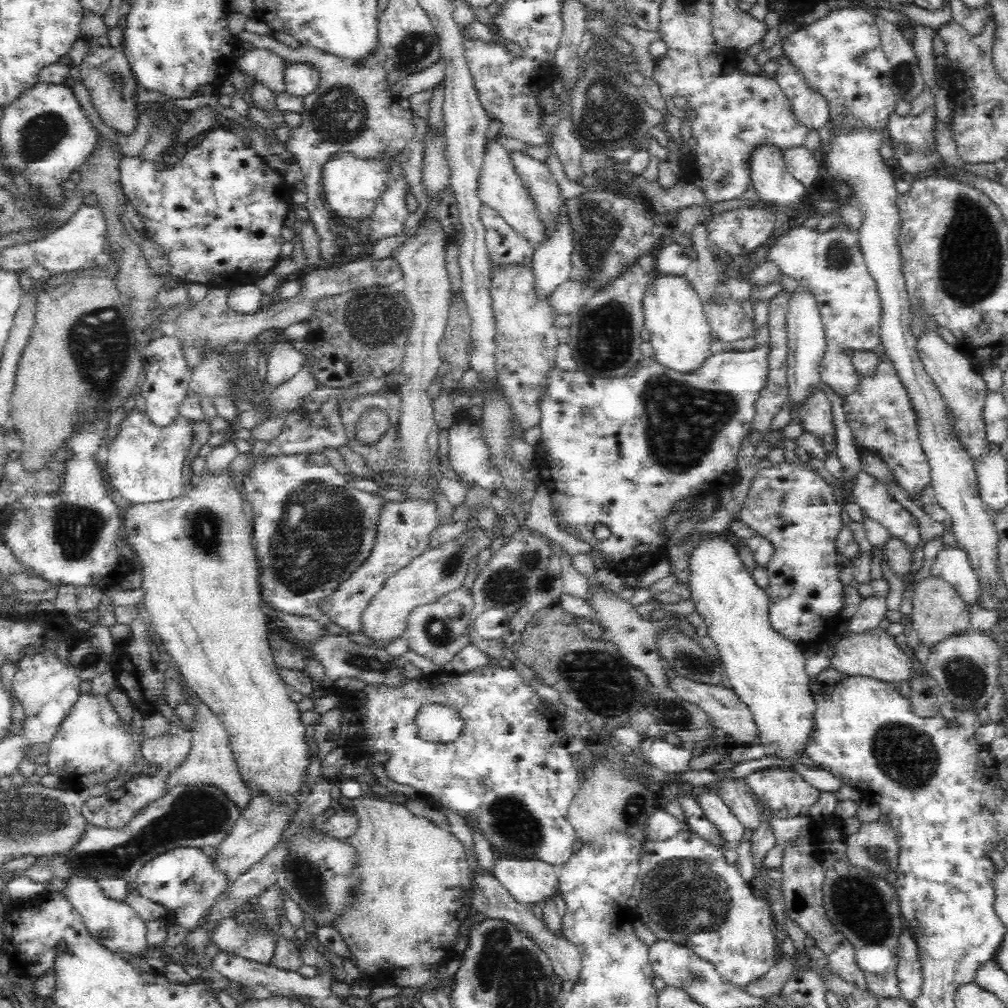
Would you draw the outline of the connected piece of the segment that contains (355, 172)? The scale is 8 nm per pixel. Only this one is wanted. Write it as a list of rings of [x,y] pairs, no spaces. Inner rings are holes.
[[[338,151],[331,154],[322,165],[321,181],[329,210],[341,218],[350,217],[362,221],[371,213],[375,200],[383,189],[385,172],[377,160],[363,159],[351,152]]]

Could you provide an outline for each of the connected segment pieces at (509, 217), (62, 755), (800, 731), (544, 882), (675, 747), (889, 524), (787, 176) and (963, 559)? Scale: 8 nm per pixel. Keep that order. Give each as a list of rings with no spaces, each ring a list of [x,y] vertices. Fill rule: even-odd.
[[[490,140],[486,143],[483,154],[483,163],[479,170],[477,195],[482,205],[493,208],[504,220],[517,232],[524,234],[532,243],[538,247],[544,243],[544,227],[539,221],[534,201],[529,195],[528,189],[518,177],[514,168],[512,155],[500,142]]]
[[[83,693],[64,718],[58,733],[48,744],[48,772],[58,776],[64,791],[79,792],[117,780],[117,777],[134,776],[149,779],[161,769],[158,765],[147,764],[141,754],[144,734],[136,734],[110,704],[106,695]]]
[[[708,536],[698,546],[690,550],[687,559],[687,585],[690,588],[690,600],[694,604],[694,612],[698,614],[706,626],[707,635],[714,641],[719,650],[722,668],[725,670],[731,689],[742,702],[752,711],[754,721],[760,730],[758,744],[764,747],[766,755],[782,760],[797,761],[804,755],[802,746],[806,744],[812,732],[812,713],[816,710],[813,701],[817,691],[805,673],[805,650],[784,640],[782,636],[771,629],[767,621],[767,596],[764,589],[748,573],[742,563],[734,544],[722,536]]]
[[[499,857],[494,865],[494,877],[518,904],[526,907],[550,902],[559,890],[558,877],[552,865],[539,861]]]
[[[659,736],[646,737],[645,742],[640,746],[639,755],[648,758],[656,770],[674,776],[688,772],[688,762],[694,754],[686,751],[671,738]]]
[[[861,473],[855,483],[856,503],[862,514],[882,523],[893,538],[904,542],[914,550],[921,540],[918,524],[911,513],[891,498],[884,483]]]
[[[771,144],[754,150],[750,158],[750,180],[751,186],[757,190],[757,198],[772,206],[792,207],[802,200],[805,193],[814,193],[812,189],[794,178],[794,175],[787,169],[783,151],[774,148]]]
[[[944,545],[938,552],[930,572],[950,581],[964,601],[968,613],[974,606],[979,606],[983,590],[966,550]]]

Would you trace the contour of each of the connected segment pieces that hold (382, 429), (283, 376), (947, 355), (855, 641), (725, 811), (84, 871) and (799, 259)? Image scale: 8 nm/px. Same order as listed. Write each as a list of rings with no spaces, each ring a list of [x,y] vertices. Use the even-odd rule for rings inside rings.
[[[366,408],[354,424],[356,434],[352,434],[352,440],[356,440],[362,446],[372,446],[382,440],[390,426],[392,423],[388,413],[382,412],[379,408]]]
[[[276,342],[270,348],[268,372],[265,382],[276,389],[292,378],[304,367],[304,353],[298,351],[294,345],[285,342]]]
[[[909,295],[908,303],[910,303],[910,319],[914,318],[916,322],[920,320],[920,324],[924,326],[922,334],[918,336],[915,342],[915,348],[918,349],[918,358],[922,361],[923,369],[926,375],[936,384],[946,406],[950,407],[950,411],[954,413],[956,421],[958,421],[961,445],[966,448],[971,458],[979,457],[988,444],[987,436],[984,432],[985,426],[981,419],[981,410],[985,401],[987,385],[974,364],[970,362],[970,359],[962,351],[958,350],[956,346],[950,346],[950,343],[945,342],[942,336],[938,334],[938,323],[927,312],[925,302],[921,298],[913,300]]]
[[[876,627],[860,636],[850,636],[838,642],[834,646],[834,658],[830,660],[830,667],[850,677],[866,676],[899,687],[902,682],[911,682],[919,674],[914,670],[914,659],[906,656],[893,636]]]
[[[702,788],[696,794],[696,802],[701,806],[705,816],[714,823],[714,826],[724,833],[729,845],[727,849],[734,850],[746,829],[744,825],[734,816],[720,796],[708,788]]]
[[[188,784],[168,788],[164,796],[152,799],[143,807],[140,807],[134,816],[123,827],[101,827],[94,823],[86,823],[82,834],[79,836],[76,844],[62,854],[47,855],[48,870],[54,878],[70,880],[77,876],[78,878],[89,878],[89,880],[98,880],[99,877],[108,876],[110,878],[119,878],[125,884],[132,884],[137,879],[139,870],[150,862],[152,858],[165,854],[167,851],[182,846],[190,846],[202,849],[204,847],[213,847],[220,844],[226,833],[234,826],[234,822],[239,819],[241,814],[240,807],[232,801],[227,792],[217,786],[208,784]]]
[[[804,226],[789,230],[788,234],[778,238],[768,250],[767,261],[774,264],[781,276],[786,275],[798,284],[810,285],[816,296],[821,321],[825,332],[827,347],[821,362],[821,381],[827,384],[836,394],[844,397],[850,394],[858,382],[858,372],[854,368],[848,350],[873,350],[881,342],[880,320],[883,314],[881,296],[877,291],[876,281],[870,275],[861,252],[859,233],[846,229],[832,228],[818,232]]]

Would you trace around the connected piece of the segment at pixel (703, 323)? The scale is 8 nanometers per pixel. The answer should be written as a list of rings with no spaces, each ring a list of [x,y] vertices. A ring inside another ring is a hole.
[[[663,275],[651,280],[643,301],[644,328],[650,333],[652,357],[667,370],[682,375],[692,375],[710,358],[713,334],[698,294],[680,277]]]

